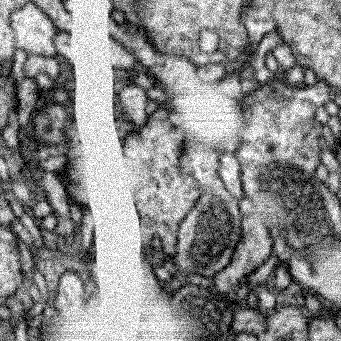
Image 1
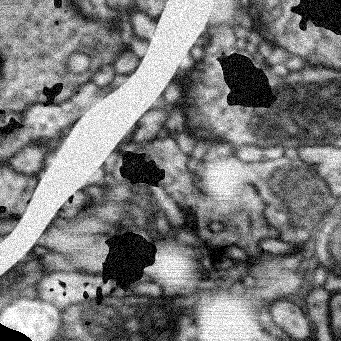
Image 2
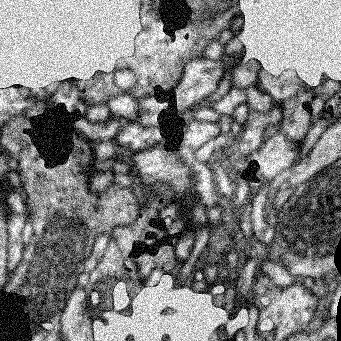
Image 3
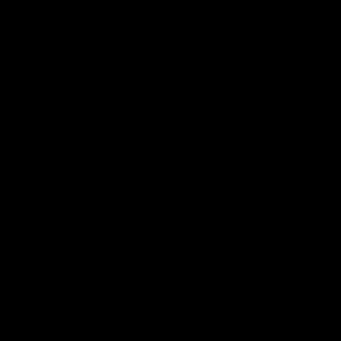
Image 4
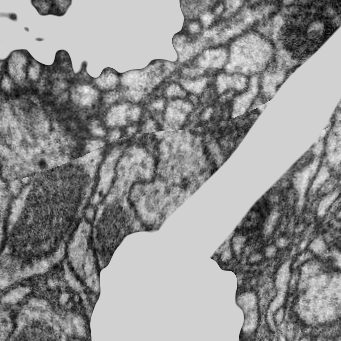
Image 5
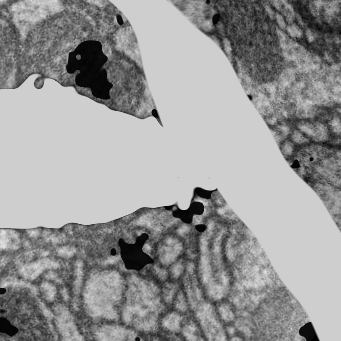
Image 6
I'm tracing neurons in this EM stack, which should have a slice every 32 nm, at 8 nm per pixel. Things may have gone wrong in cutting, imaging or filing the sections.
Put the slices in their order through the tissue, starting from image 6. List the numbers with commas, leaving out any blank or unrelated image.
6, 3, 2, 5, 1

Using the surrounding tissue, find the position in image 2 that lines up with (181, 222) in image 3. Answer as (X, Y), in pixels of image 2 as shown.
(215, 239)

